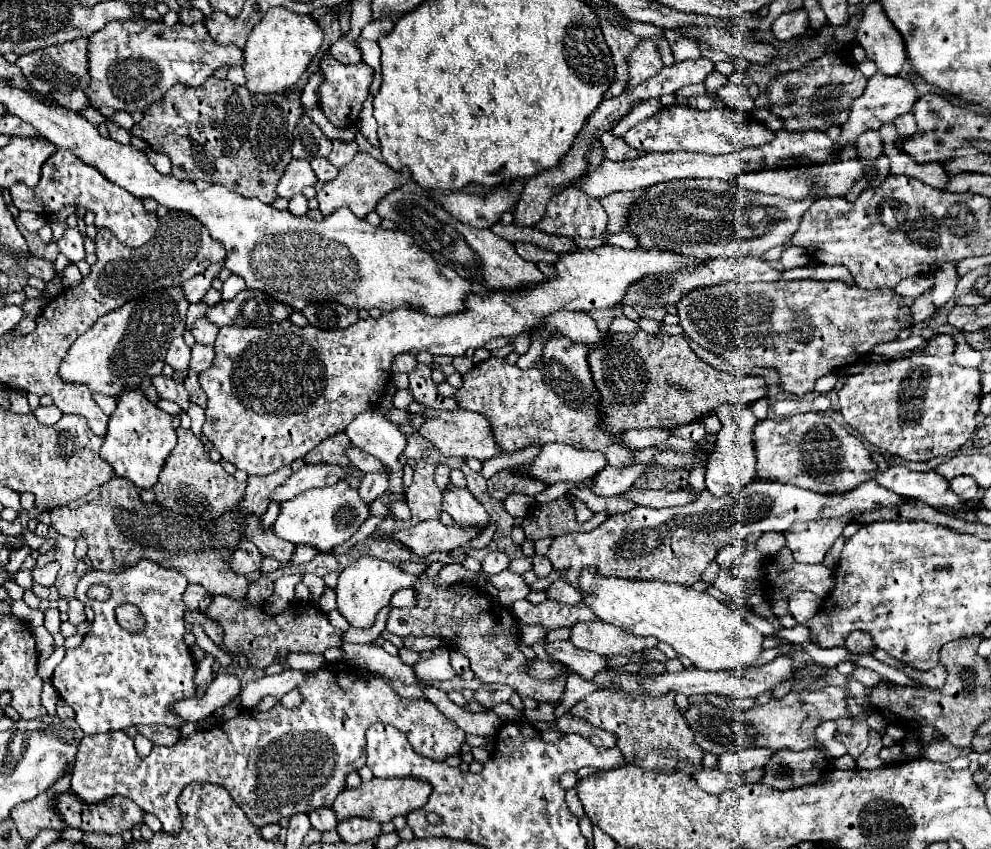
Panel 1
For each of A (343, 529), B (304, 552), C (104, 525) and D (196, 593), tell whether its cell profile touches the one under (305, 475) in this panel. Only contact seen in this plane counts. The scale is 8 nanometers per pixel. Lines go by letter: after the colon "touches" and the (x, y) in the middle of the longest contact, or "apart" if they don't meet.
A: touches (313, 488)
B: apart
C: touches (279, 486)
D: apart

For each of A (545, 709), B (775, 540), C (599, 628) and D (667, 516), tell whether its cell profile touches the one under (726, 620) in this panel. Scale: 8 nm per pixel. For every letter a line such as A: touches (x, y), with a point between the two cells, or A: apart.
A: apart
B: apart
C: touches (629, 632)
D: touches (629, 578)

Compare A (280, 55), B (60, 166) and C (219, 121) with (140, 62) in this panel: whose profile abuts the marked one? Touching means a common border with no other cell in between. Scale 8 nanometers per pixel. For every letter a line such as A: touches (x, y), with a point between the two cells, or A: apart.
A: touches (244, 58)
B: apart
C: touches (182, 84)

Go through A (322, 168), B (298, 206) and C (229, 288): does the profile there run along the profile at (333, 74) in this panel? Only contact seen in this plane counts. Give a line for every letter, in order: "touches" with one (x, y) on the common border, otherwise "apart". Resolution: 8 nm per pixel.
A: apart
B: apart
C: apart

